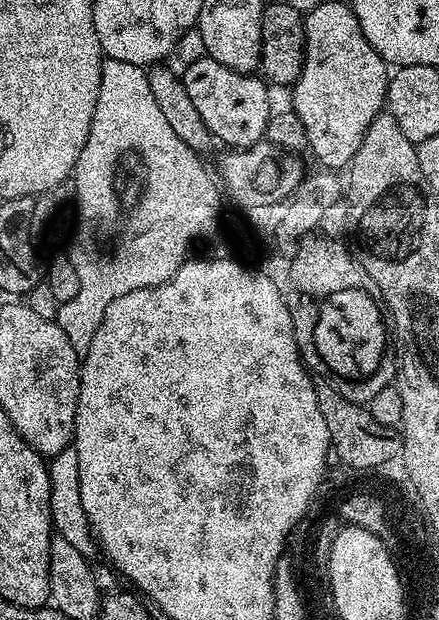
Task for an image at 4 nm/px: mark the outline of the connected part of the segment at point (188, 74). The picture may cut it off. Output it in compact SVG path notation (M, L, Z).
M206 56L184 67L183 81L187 96L191 96L199 116L203 116L203 124L218 143L226 142L229 148L244 148L265 138L271 113L270 87L256 73L240 74Z

